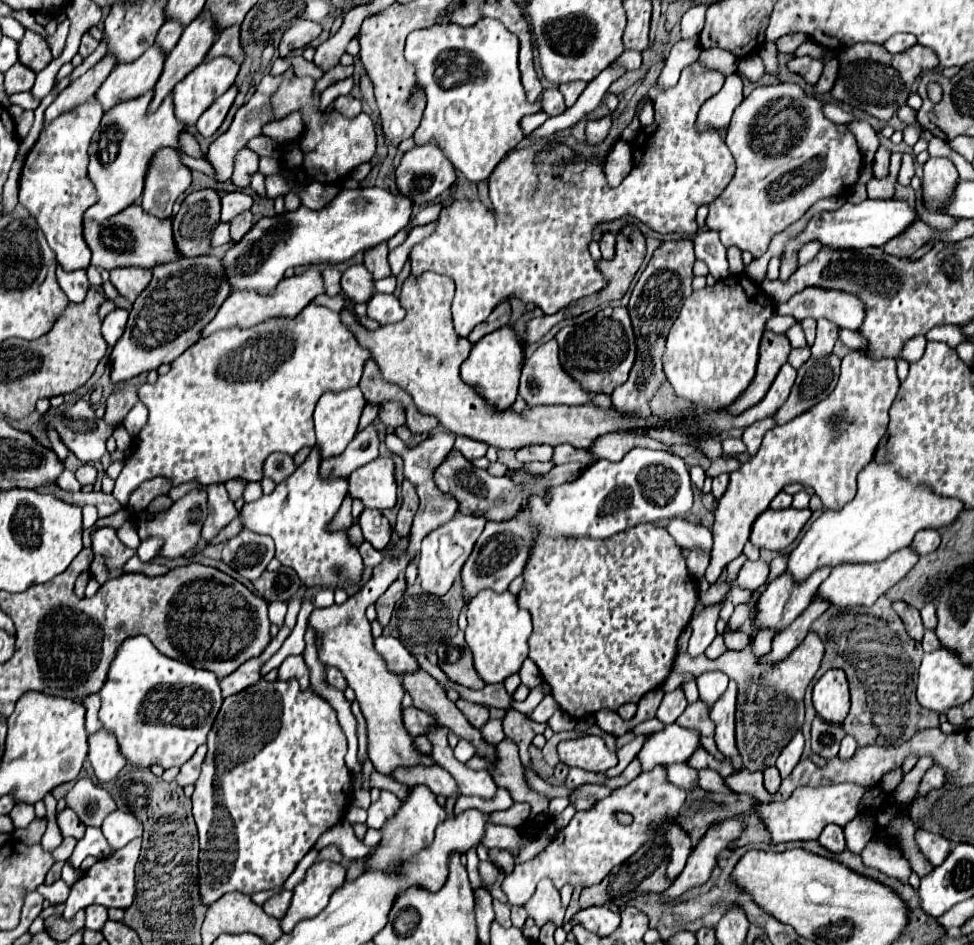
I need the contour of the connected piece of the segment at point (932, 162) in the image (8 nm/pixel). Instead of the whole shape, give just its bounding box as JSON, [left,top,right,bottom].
[922,157,958,213]

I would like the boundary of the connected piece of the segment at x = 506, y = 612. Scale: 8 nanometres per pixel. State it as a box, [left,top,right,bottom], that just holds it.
[466,591,532,683]

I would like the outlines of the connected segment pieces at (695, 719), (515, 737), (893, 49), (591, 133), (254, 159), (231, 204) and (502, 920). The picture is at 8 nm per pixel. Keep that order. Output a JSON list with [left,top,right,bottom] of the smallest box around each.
[[676,701,736,763],[502,709,546,767],[884,33,916,53],[586,117,612,145],[232,149,258,187],[222,191,254,221],[494,899,510,927]]

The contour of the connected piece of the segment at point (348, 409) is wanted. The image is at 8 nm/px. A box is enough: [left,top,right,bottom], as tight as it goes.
[314,387,366,459]

